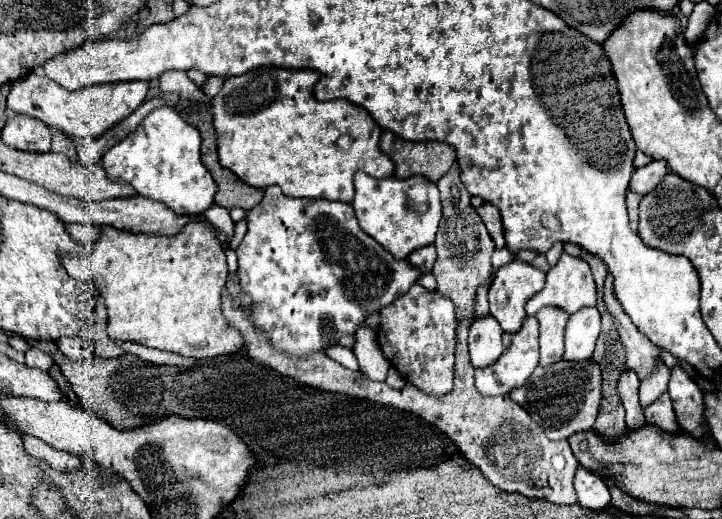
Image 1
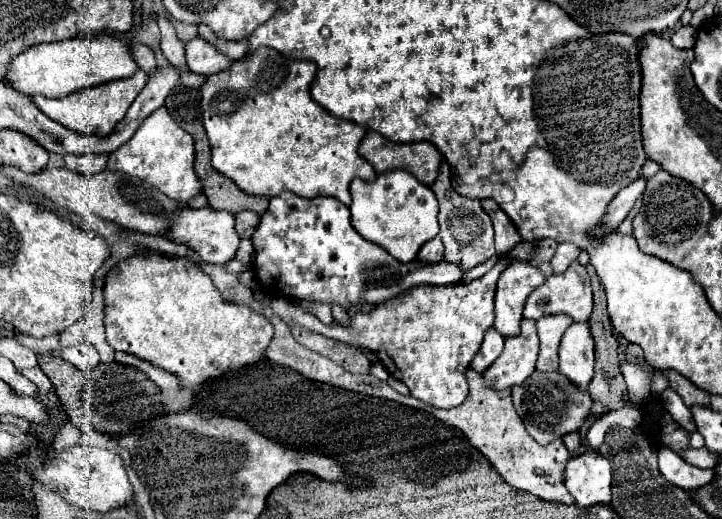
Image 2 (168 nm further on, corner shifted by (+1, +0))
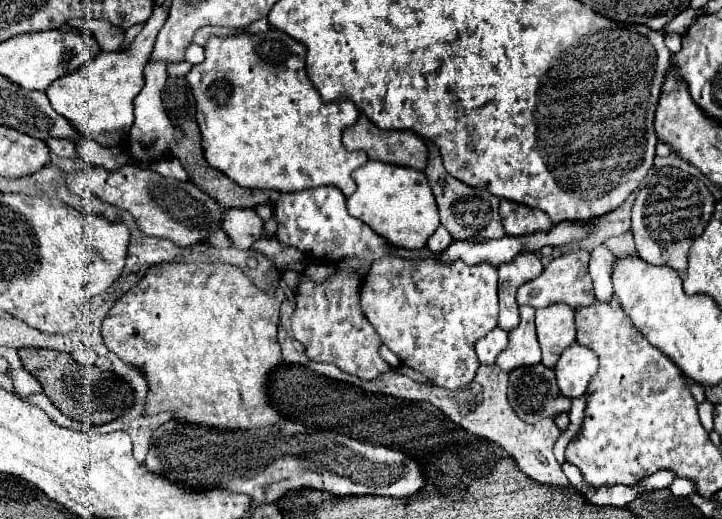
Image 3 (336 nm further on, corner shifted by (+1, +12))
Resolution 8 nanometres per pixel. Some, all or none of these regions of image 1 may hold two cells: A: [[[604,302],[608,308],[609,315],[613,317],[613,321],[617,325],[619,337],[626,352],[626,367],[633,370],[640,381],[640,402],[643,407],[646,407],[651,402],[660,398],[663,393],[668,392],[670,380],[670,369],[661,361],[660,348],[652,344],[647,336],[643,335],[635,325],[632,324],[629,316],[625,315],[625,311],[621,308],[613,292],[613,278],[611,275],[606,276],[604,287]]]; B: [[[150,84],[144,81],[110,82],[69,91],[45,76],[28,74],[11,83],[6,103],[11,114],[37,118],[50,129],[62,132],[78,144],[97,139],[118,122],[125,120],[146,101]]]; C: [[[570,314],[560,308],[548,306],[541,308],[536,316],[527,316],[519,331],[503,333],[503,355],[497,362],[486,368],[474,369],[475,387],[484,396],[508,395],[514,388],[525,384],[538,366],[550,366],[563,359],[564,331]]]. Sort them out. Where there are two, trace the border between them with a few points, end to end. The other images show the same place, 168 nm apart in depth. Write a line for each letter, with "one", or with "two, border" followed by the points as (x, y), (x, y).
A: two, border (660, 361), (655, 365), (652, 372), (640, 381)
B: one
C: two, border (536, 316), (538, 322), (538, 365)

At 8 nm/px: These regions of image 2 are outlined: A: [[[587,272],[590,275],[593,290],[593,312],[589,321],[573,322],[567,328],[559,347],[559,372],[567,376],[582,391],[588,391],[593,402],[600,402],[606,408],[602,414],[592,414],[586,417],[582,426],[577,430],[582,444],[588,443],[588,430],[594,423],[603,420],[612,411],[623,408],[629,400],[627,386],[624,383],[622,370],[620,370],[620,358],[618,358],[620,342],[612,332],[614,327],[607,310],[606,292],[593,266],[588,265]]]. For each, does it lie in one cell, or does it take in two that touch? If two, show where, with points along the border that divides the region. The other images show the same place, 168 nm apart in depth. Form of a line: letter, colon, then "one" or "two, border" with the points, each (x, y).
A: two, border (589, 321), (594, 341), (594, 367), (592, 377), (587, 383), (588, 390)

